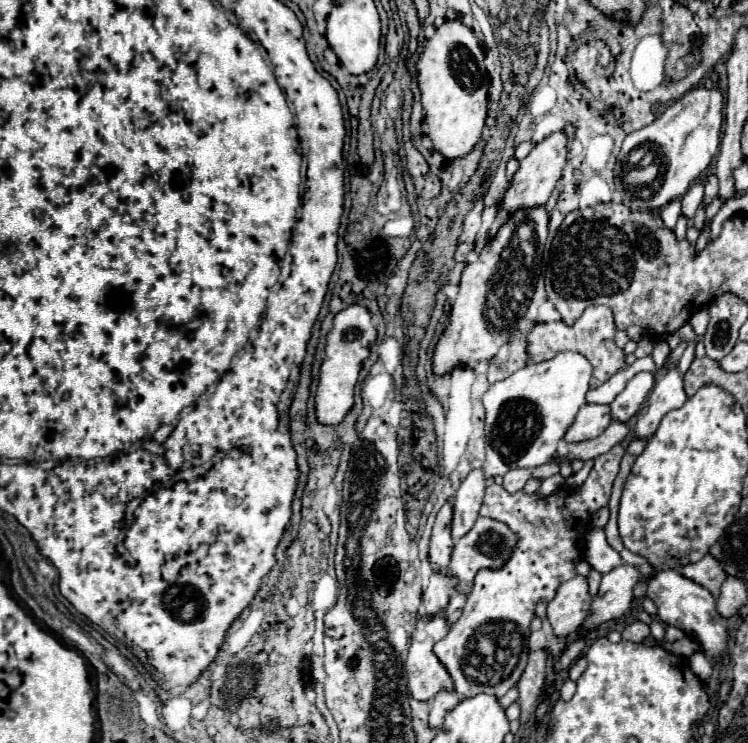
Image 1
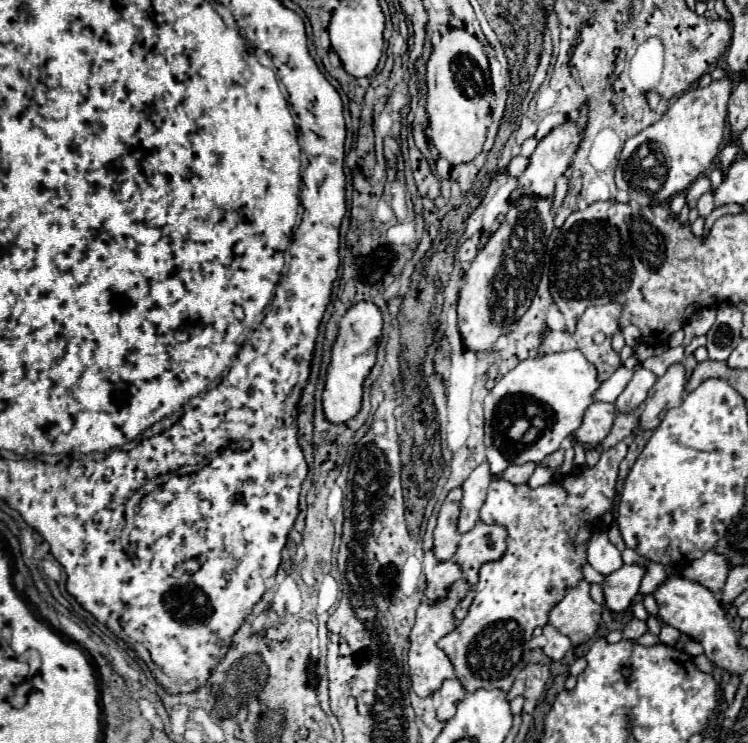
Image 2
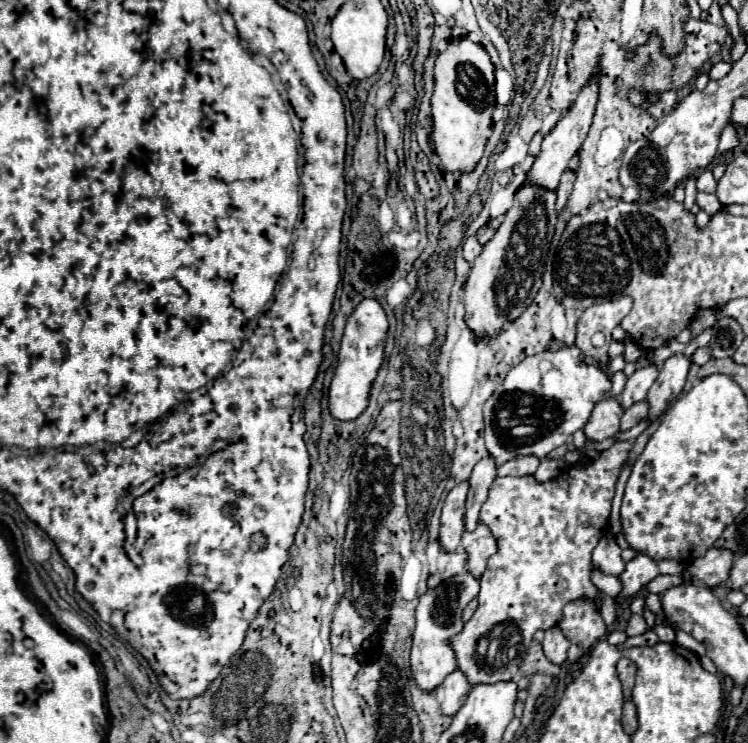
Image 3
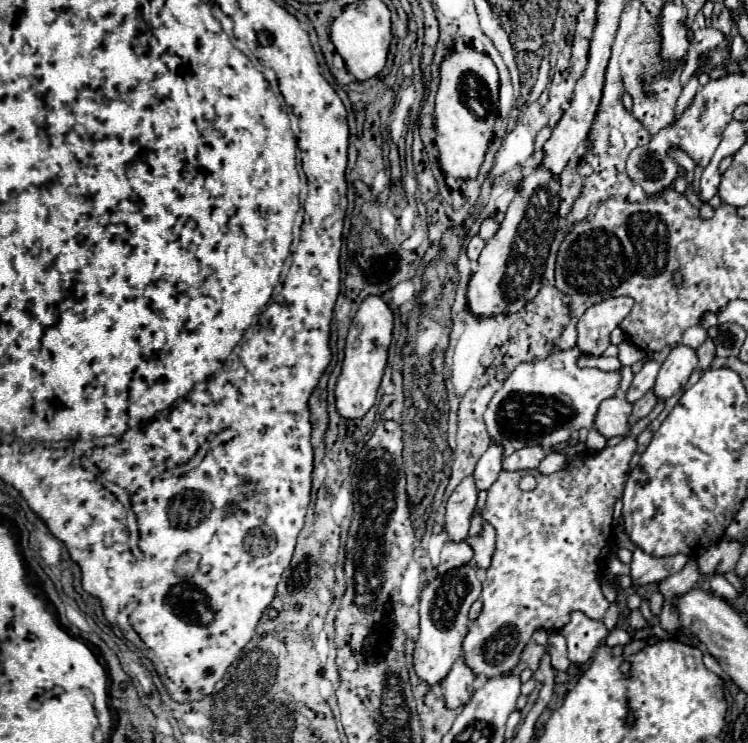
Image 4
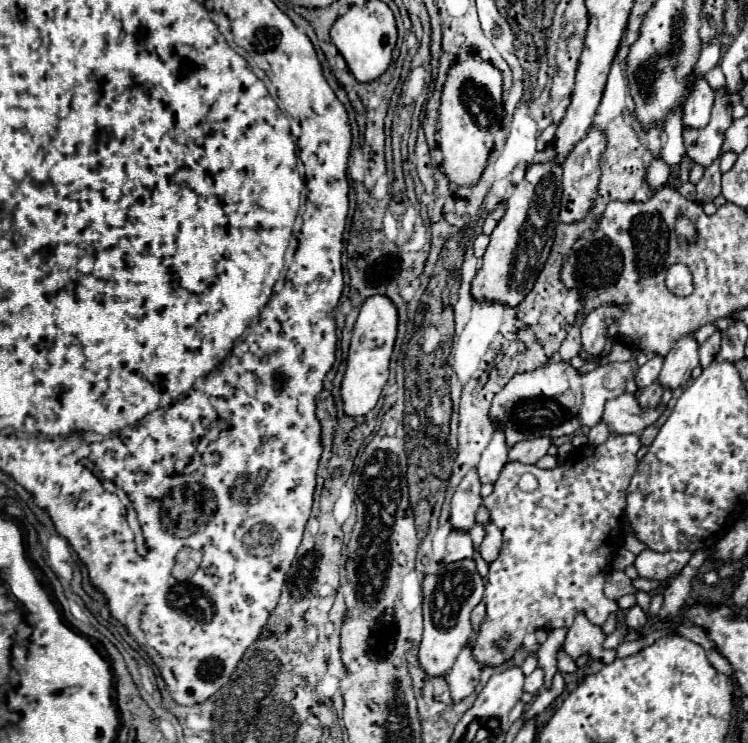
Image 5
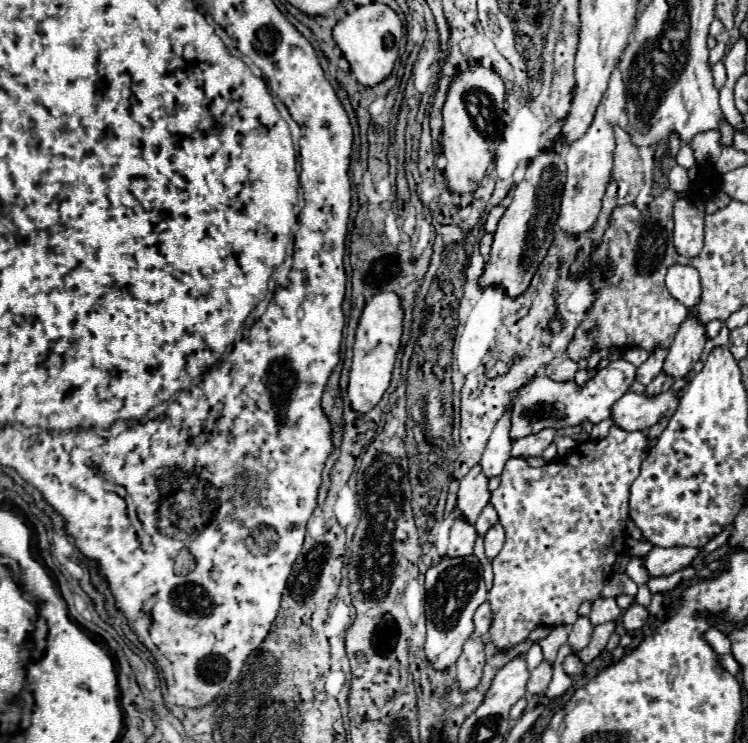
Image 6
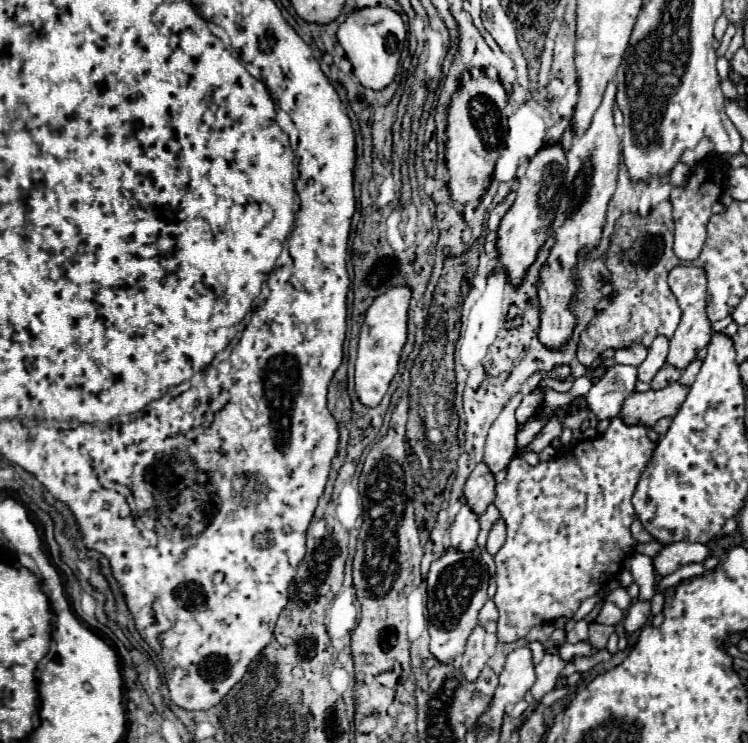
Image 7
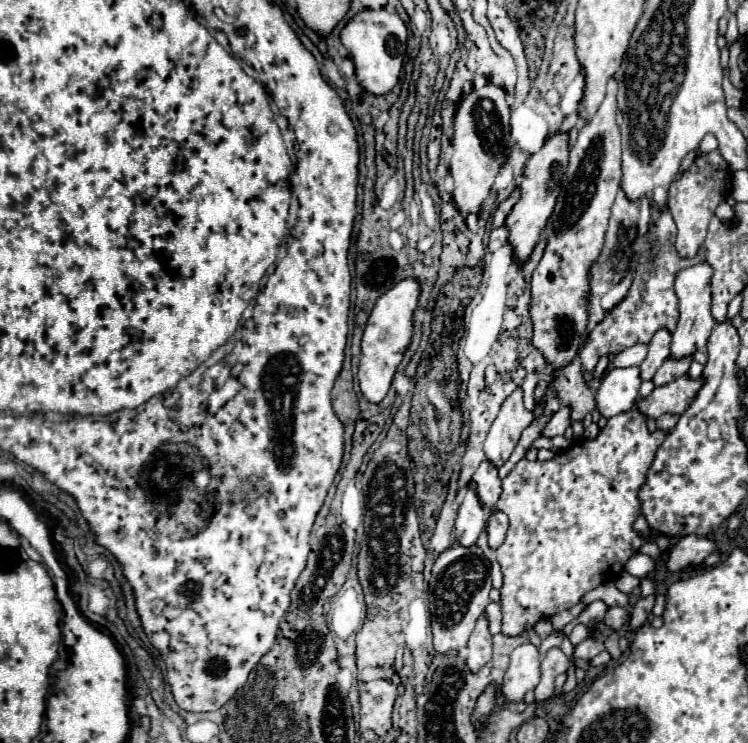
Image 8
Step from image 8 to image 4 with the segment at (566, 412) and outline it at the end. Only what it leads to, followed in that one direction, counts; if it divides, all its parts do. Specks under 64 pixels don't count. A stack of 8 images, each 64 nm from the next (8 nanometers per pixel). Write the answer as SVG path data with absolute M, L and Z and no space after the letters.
M522 448L520 452L514 452L512 456L504 458L502 470L506 472L518 472L518 470L532 470L538 468L540 460L546 456L546 452L540 452L540 448Z

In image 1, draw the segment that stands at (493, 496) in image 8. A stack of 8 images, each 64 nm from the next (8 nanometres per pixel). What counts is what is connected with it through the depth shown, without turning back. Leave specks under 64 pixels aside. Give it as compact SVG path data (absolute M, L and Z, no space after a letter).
M450 498L440 508L436 522L434 522L434 528L432 528L428 558L430 558L434 572L446 572L446 568L450 564L450 554L452 554L452 548L454 548L454 540L448 532L448 524L452 522L452 500L454 498Z

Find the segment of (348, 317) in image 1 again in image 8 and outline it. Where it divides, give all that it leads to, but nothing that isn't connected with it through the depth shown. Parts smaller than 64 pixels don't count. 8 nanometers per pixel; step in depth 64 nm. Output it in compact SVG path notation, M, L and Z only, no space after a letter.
M406 278L398 282L394 288L390 288L386 294L382 294L366 322L364 336L362 336L362 356L358 364L358 382L364 398L372 404L378 404L388 388L390 382L398 370L398 364L402 362L404 350L410 344L412 338L412 314L418 306L418 294L420 294L420 284L414 278Z

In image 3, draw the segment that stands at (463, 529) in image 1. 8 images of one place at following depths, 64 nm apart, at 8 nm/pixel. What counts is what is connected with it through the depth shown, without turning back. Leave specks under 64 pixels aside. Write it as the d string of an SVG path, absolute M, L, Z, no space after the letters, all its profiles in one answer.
M486 456L484 460L480 460L476 464L476 468L472 470L472 476L468 480L470 496L466 498L466 516L464 516L466 532L472 532L472 528L476 528L476 524L480 522L480 508L482 508L484 500L488 498L488 488L494 478L496 478L494 460L492 460L492 456Z

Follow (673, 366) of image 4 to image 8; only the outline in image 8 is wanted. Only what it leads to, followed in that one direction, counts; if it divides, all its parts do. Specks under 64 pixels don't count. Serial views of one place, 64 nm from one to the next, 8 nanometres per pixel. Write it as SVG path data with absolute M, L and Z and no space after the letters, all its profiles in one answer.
M698 264L698 266L692 266L692 268L680 270L676 274L674 290L676 290L676 296L680 300L678 302L680 304L680 320L678 320L676 330L672 332L670 356L674 360L692 356L696 350L704 348L706 342L708 342L708 336L710 336L710 332L712 332L712 328L716 324L712 320L712 314L710 314L710 302L712 302L712 296L710 296L710 278L712 278L712 268L708 268L708 264Z

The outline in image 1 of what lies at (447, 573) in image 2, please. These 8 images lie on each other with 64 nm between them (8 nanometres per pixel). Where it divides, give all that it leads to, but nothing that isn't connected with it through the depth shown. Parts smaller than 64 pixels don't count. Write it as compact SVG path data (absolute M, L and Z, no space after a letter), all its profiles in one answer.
M436 572L430 576L428 588L422 592L422 610L426 616L436 616L446 610L450 594L456 588L456 580L452 580L444 572Z

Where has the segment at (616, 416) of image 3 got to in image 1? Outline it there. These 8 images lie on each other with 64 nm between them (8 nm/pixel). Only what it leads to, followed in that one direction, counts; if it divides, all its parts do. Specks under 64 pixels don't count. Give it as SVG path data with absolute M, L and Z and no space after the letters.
M586 404L578 410L574 422L564 434L566 442L584 442L600 436L604 428L610 424L610 406L604 404Z

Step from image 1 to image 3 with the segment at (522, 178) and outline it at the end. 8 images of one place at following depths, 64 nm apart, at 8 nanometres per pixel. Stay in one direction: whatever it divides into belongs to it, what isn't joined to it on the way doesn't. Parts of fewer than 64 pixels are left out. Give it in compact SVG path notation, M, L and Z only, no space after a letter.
M594 78L594 80L590 80L590 84L586 84L580 90L576 104L566 112L566 116L552 128L550 134L544 136L542 148L536 154L536 160L534 160L530 172L526 174L526 180L522 182L522 186L540 186L544 190L554 190L558 186L562 172L568 168L572 156L576 156L580 144L586 140L586 134L588 134L588 128L590 128L592 116L594 116L596 98L598 98L598 84L596 84L596 78Z

